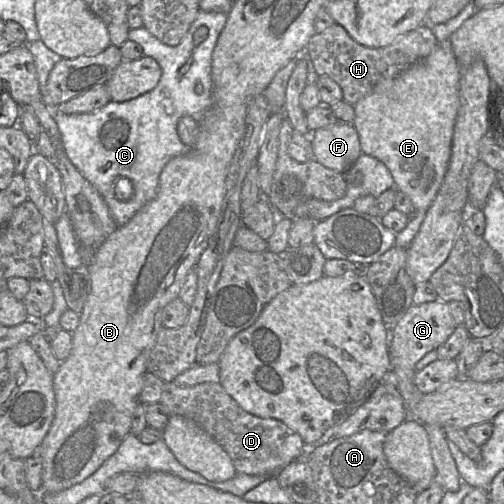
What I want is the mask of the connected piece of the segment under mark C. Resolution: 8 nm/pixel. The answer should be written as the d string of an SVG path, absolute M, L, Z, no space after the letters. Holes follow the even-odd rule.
M199 10L189 30L177 46L169 46L152 35L145 27L130 29L128 40L139 43L145 56L154 58L162 69L162 76L157 86L137 97L125 102L110 101L101 109L85 114L65 114L58 109L52 109L62 136L64 150L71 163L89 181L106 203L117 226L126 224L143 206L155 198L159 187L159 175L165 165L174 157L188 153L191 148L184 145L178 135L178 121L189 115L199 125L204 120L213 104L213 81L211 76L212 52L220 32L227 20L227 14L221 12L205 12ZM201 26L208 29L205 40L194 44L194 33ZM197 83L203 86L203 92L197 94L194 87ZM115 181L125 181L130 184L127 191L133 188L133 193L125 192L123 200L118 199L115 192Z

